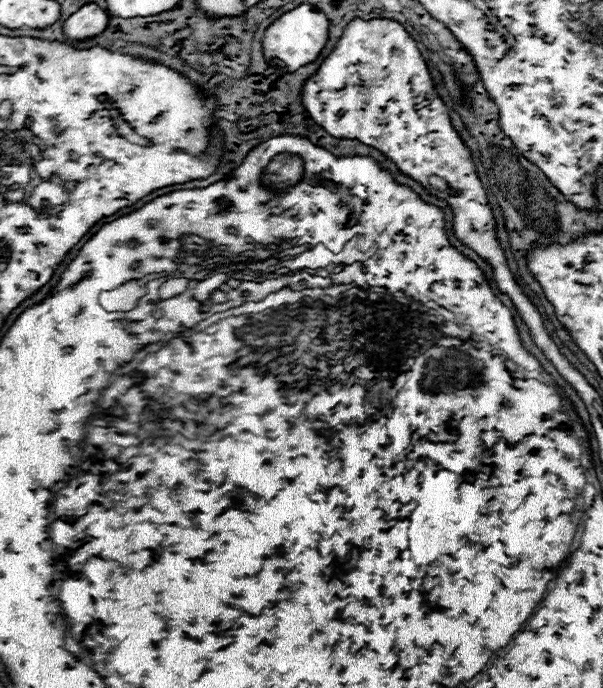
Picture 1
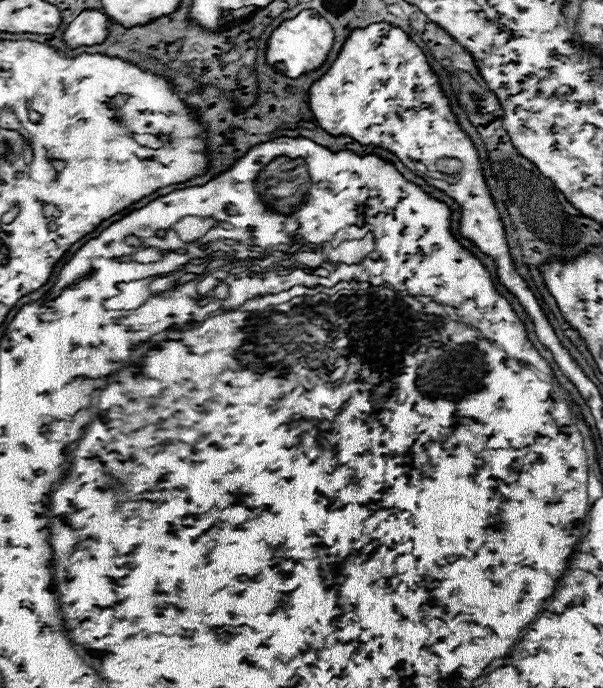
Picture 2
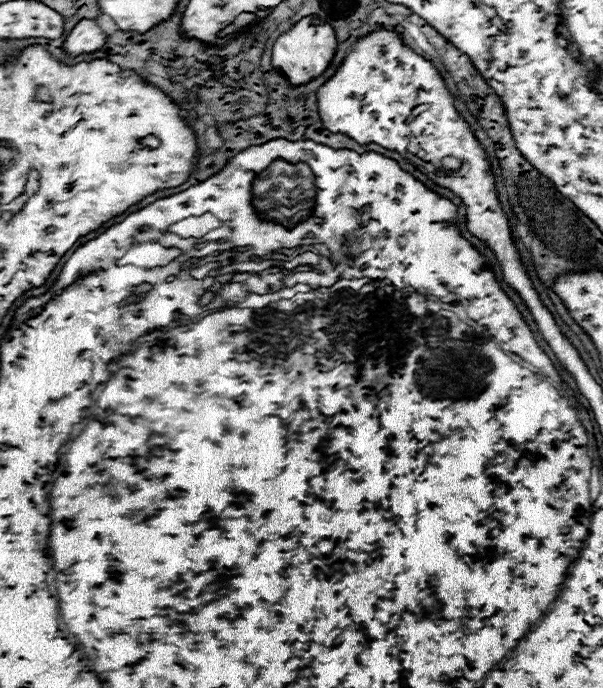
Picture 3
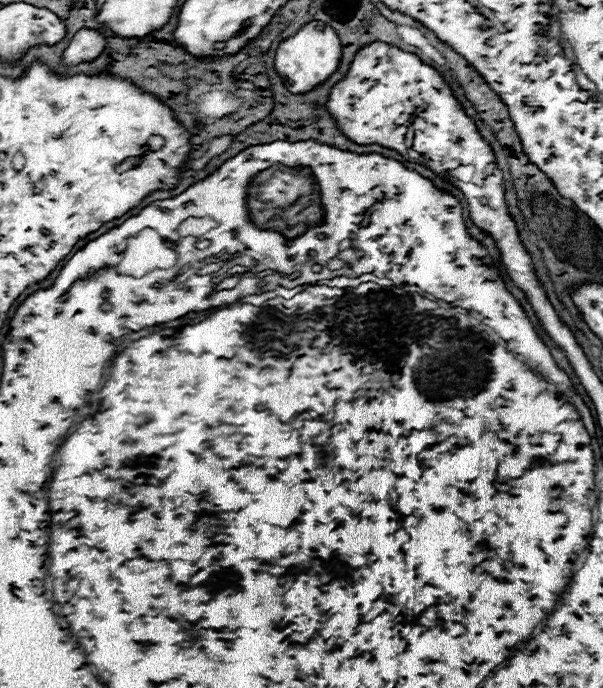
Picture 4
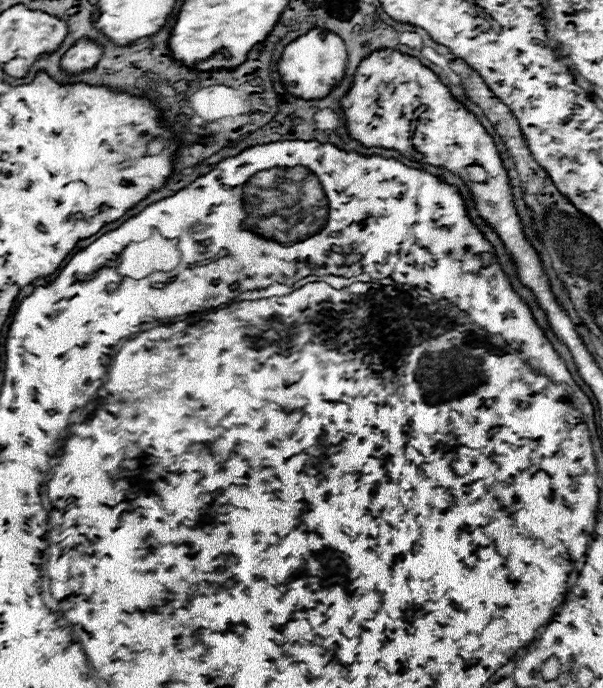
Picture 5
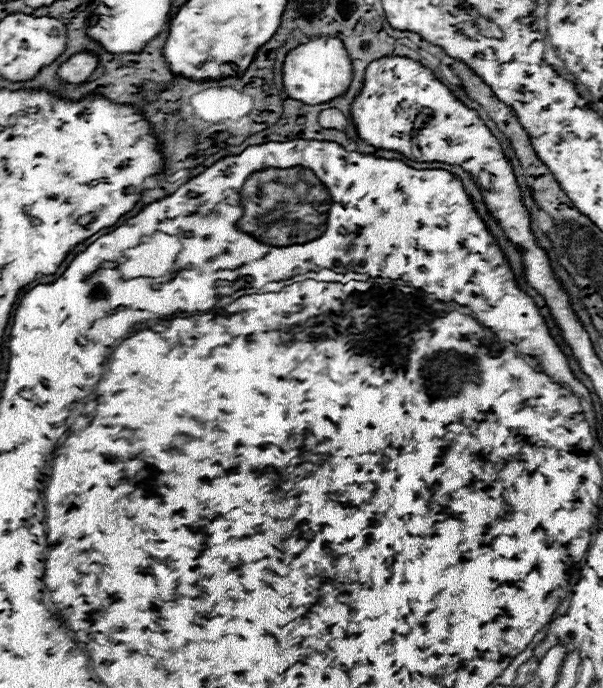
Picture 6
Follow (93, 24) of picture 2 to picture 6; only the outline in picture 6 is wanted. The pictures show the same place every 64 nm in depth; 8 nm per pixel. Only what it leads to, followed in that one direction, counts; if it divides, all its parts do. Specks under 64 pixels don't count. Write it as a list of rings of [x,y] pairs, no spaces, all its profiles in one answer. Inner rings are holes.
[[[78,52],[70,56],[58,70],[58,78],[64,82],[74,82],[80,84],[90,78],[94,68],[98,66],[98,56],[94,52]]]

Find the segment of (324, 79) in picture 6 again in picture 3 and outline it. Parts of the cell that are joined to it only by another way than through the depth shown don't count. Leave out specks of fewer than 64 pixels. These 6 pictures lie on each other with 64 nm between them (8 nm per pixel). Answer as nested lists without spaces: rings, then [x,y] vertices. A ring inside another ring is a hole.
[[[304,16],[288,32],[280,34],[272,46],[272,66],[282,72],[292,84],[306,84],[310,78],[320,76],[332,62],[336,52],[336,34],[330,24],[318,16]]]

